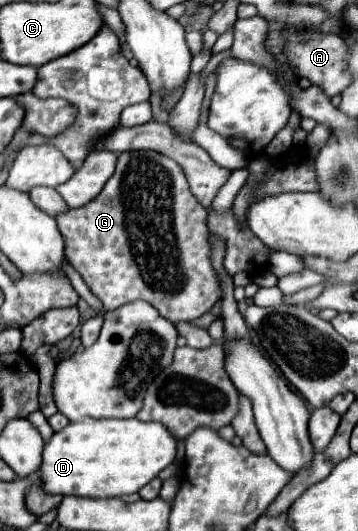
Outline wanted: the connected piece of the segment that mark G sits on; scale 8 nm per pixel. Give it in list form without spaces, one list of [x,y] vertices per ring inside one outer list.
[[[126,151],[118,155],[116,171],[104,185],[102,193],[78,209],[60,213],[56,223],[64,237],[64,255],[106,311],[142,299],[162,317],[176,323],[204,315],[222,297],[218,273],[212,267],[212,245],[206,217],[206,209],[190,193],[188,181],[178,163],[156,151]]]

